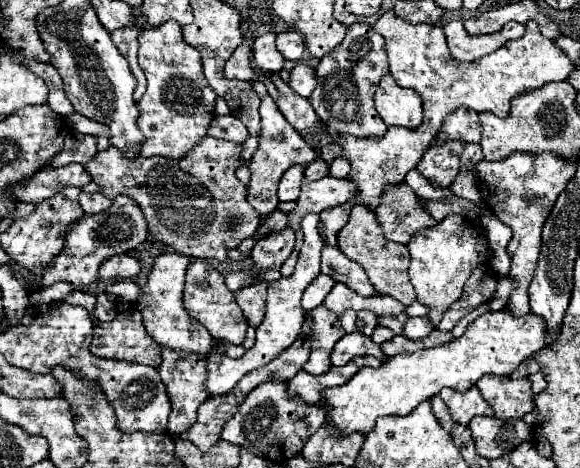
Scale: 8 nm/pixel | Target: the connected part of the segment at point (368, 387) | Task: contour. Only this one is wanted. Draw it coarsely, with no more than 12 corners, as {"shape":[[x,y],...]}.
{"shape":[[503,310],[451,344],[397,354],[321,392],[331,436],[369,434],[441,388],[467,392],[547,348]]}

